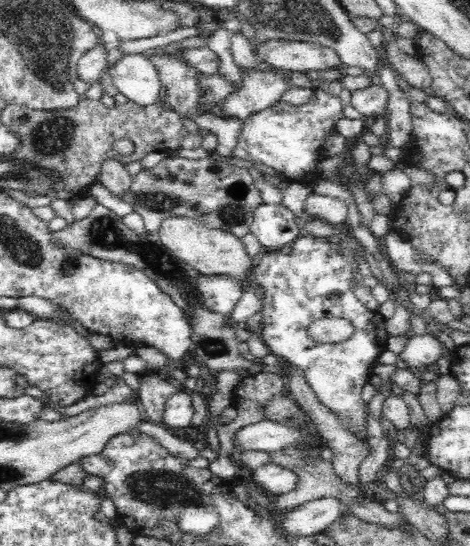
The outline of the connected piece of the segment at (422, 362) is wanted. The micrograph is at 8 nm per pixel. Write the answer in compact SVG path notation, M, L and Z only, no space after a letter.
M429 332L424 335L413 334L407 340L407 346L398 355L401 365L413 370L414 367L428 369L437 363L437 360L445 354L445 346L433 337Z

